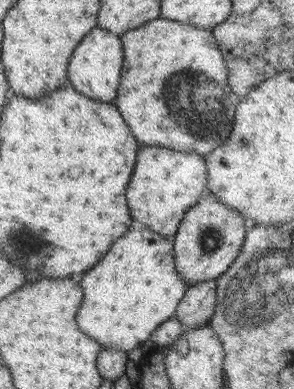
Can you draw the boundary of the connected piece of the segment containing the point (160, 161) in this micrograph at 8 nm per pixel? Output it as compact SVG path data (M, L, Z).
M145 147L139 151L137 165L127 189L127 203L137 225L147 226L161 236L173 237L185 213L206 194L208 170L205 157L165 147Z

